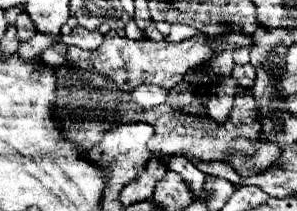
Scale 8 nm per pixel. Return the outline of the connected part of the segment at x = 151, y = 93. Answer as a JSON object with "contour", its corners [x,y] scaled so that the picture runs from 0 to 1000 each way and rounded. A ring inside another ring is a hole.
{"contour":[[[471,408],[471,417],[451,417],[431,436],[458,493],[471,493],[478,512],[519,512],[532,493],[552,493],[559,483],[559,427],[552,417],[532,417],[532,408]]]}

